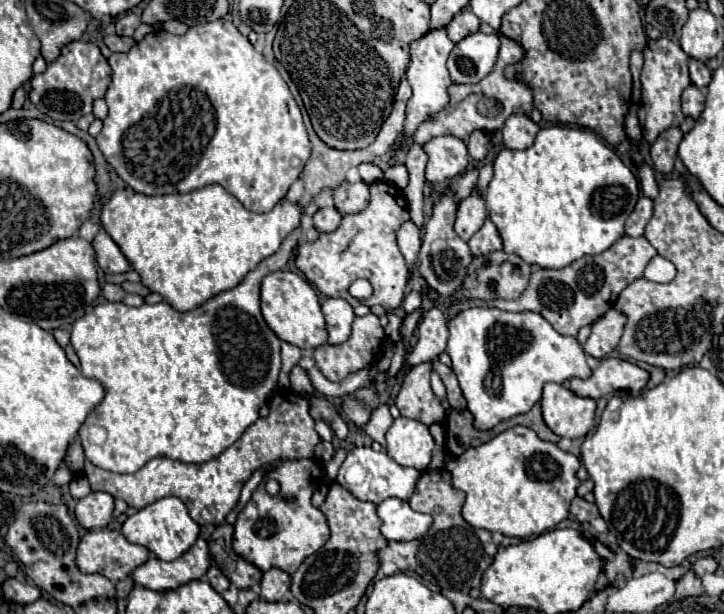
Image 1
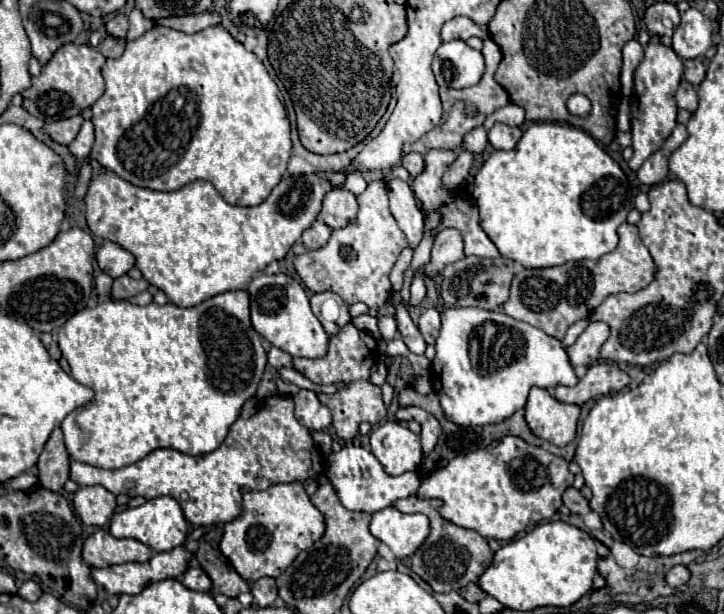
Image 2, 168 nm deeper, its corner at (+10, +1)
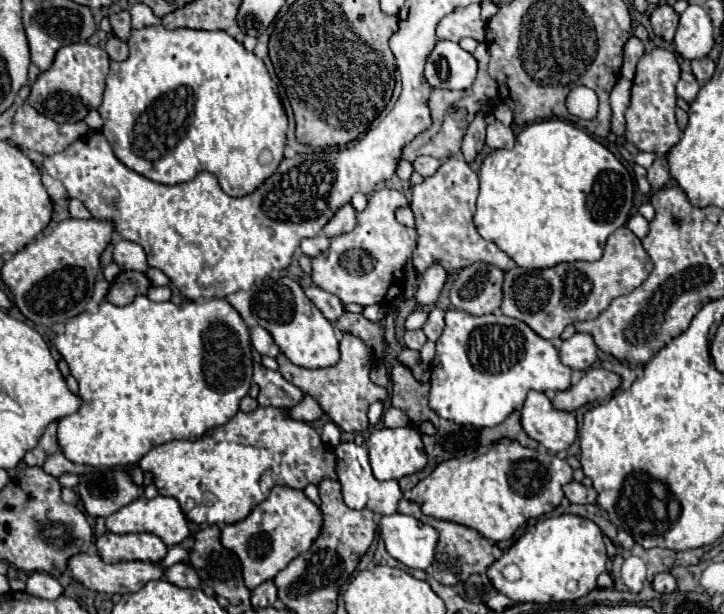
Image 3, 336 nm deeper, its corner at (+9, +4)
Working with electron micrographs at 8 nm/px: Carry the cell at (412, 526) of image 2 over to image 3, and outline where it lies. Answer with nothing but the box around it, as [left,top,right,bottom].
[379,513,437,569]

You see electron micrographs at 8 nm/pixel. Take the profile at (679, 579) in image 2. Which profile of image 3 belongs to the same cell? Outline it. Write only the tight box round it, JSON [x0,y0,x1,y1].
[653,573,677,593]

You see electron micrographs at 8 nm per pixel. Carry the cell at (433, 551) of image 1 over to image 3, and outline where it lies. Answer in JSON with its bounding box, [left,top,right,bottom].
[397,499,495,585]

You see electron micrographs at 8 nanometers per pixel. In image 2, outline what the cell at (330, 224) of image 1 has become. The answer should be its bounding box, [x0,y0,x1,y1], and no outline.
[302,218,330,248]

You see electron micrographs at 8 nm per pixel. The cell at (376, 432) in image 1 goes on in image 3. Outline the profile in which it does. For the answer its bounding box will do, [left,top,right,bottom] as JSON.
[275,333,387,433]

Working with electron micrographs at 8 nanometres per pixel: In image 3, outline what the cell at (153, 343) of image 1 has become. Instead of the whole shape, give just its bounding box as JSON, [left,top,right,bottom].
[55,295,253,467]

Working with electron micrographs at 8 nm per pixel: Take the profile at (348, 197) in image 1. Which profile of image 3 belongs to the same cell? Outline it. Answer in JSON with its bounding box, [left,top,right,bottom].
[323,205,357,239]

